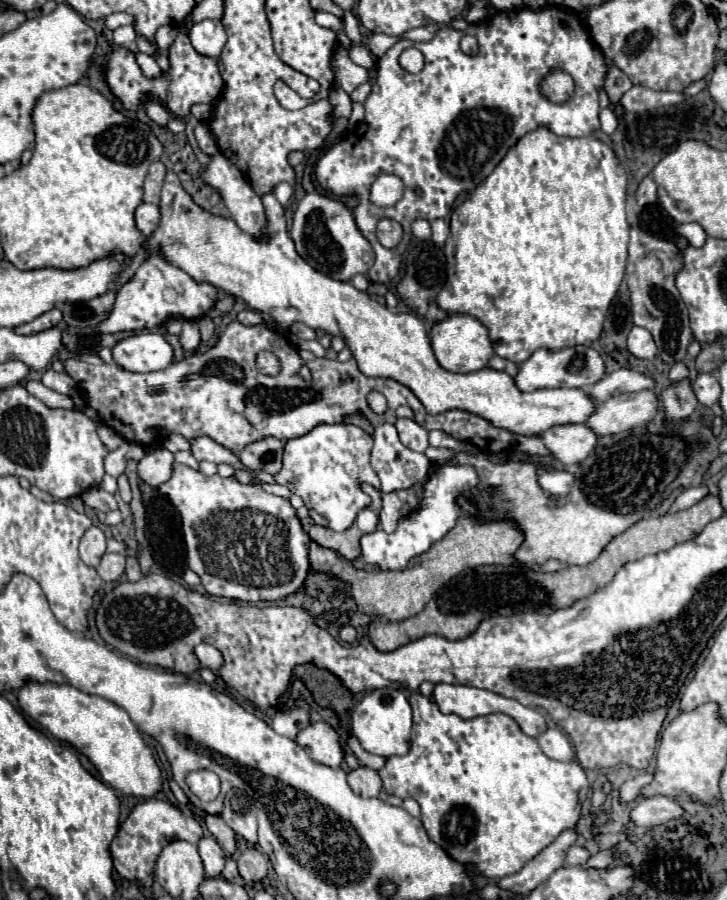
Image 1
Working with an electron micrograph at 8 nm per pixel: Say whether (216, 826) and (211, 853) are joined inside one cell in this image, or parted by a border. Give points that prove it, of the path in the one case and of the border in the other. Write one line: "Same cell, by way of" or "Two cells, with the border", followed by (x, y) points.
Two cells, with the border (207, 833), (209, 835), (212, 835), (218, 841), (218, 844), (220, 844), (220, 846), (227, 852), (228, 856)

